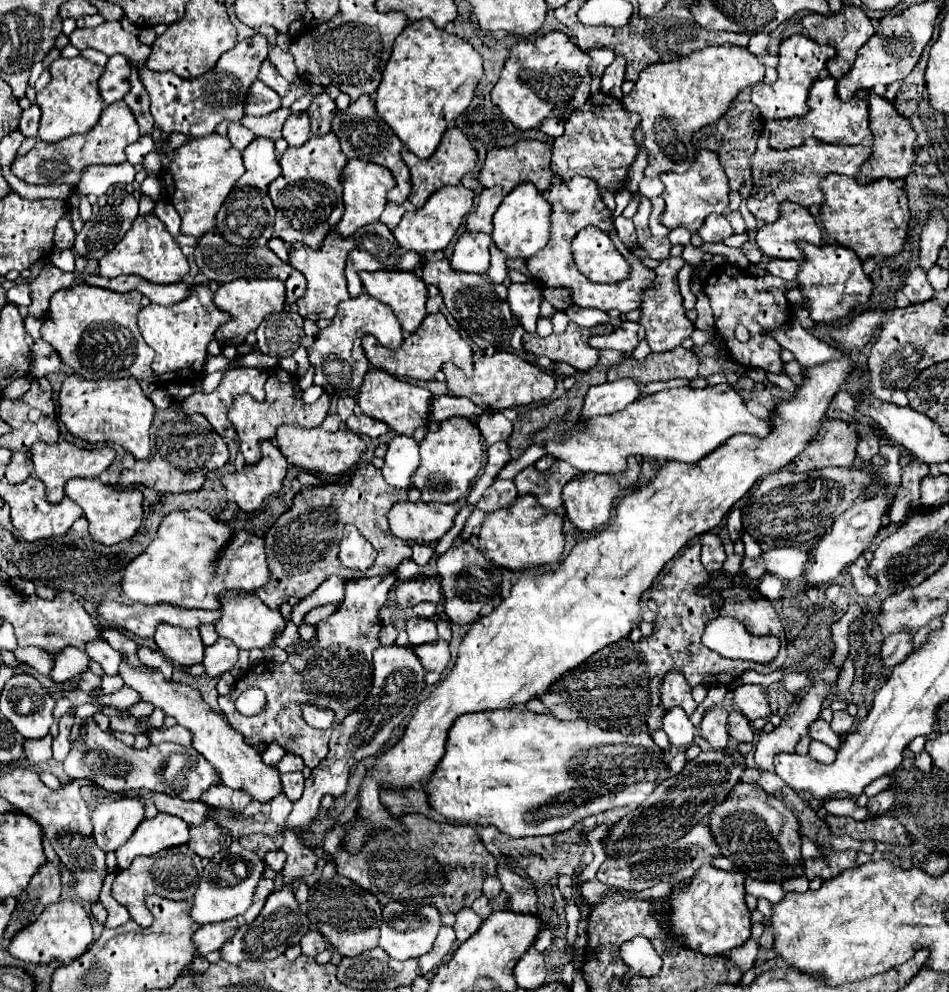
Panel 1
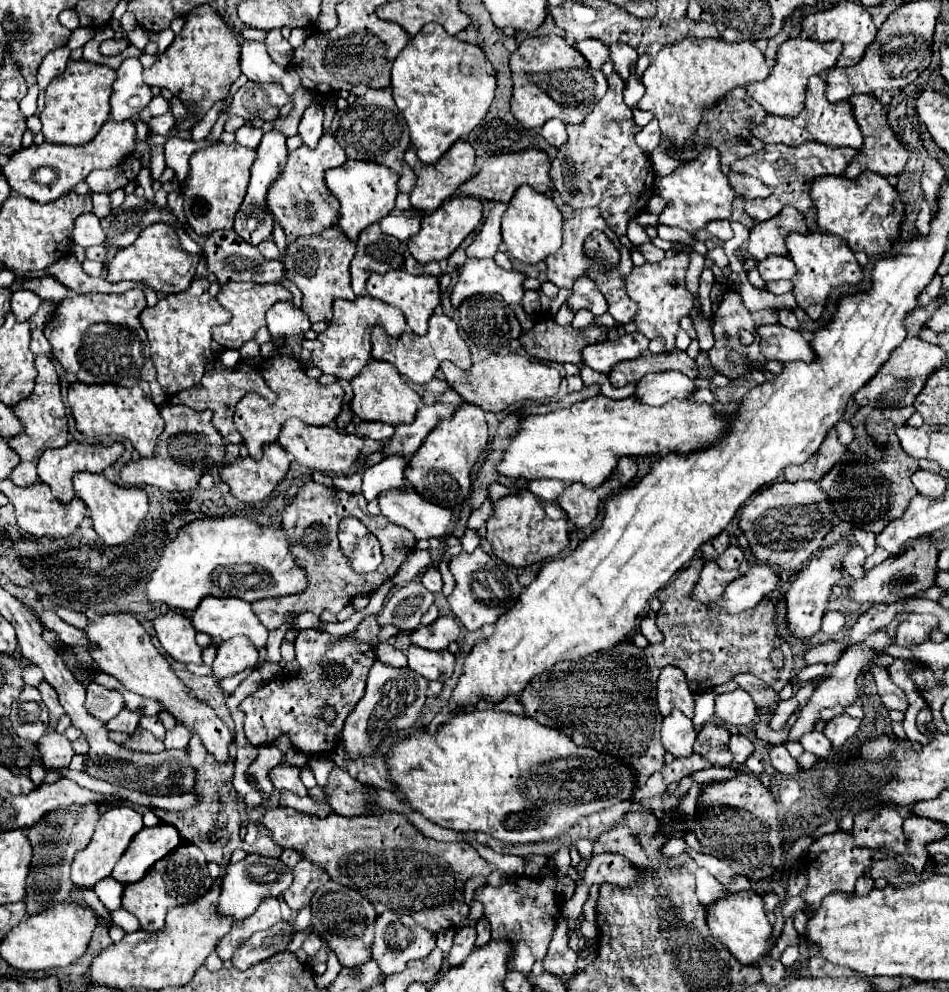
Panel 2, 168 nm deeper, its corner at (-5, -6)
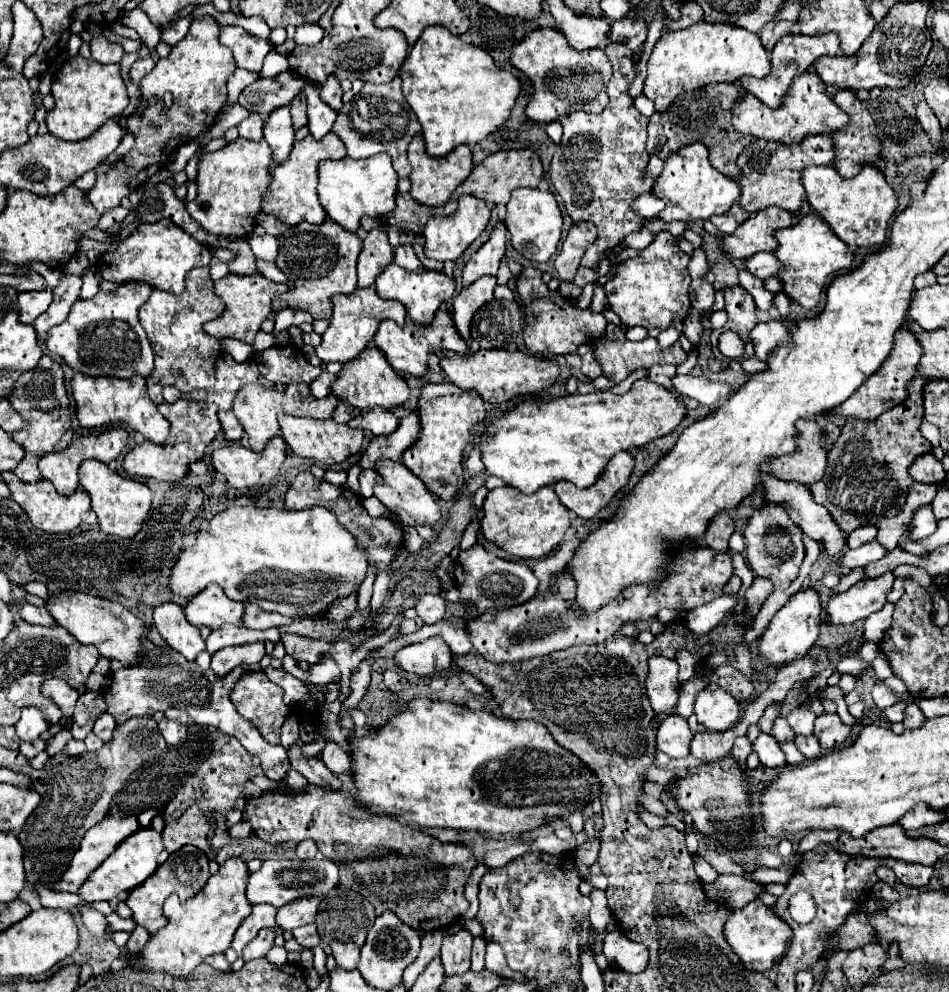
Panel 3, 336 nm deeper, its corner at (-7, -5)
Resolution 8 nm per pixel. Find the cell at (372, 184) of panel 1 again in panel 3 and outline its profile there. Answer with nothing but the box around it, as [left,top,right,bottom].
[320,154,398,232]

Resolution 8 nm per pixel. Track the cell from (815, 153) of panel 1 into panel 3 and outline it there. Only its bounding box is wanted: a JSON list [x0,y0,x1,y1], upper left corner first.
[736,134,836,212]

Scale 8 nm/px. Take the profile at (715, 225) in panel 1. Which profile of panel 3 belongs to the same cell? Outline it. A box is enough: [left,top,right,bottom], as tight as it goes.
[710,214,736,234]

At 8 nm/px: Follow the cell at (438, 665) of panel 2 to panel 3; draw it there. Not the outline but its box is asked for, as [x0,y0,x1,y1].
[394,636,454,676]

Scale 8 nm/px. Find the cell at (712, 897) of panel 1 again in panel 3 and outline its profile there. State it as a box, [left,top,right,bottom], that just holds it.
[724,900,792,972]

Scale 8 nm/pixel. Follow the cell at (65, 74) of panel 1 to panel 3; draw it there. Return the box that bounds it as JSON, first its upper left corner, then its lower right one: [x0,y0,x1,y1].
[46,55,128,140]

